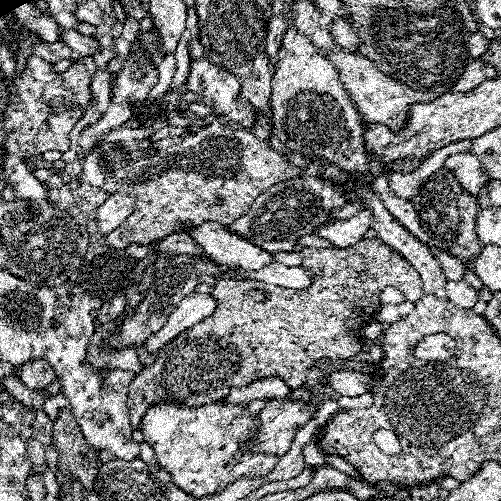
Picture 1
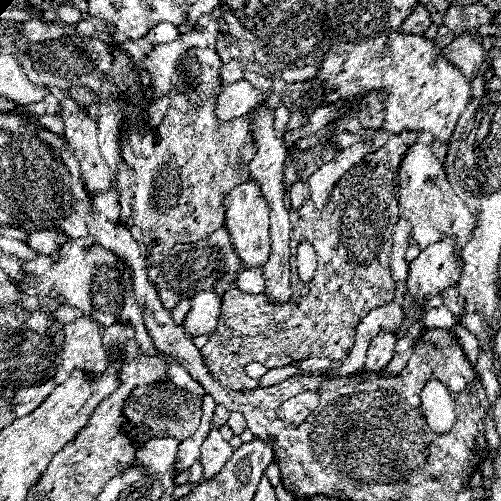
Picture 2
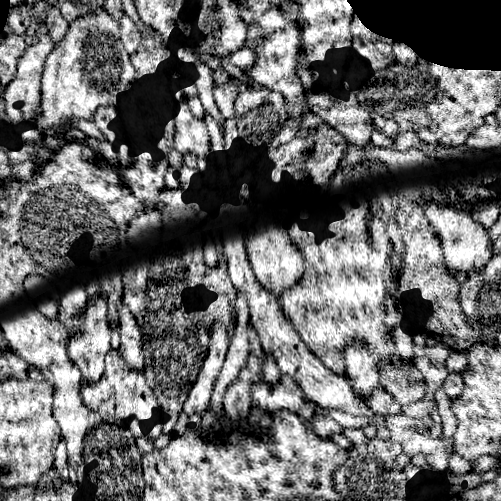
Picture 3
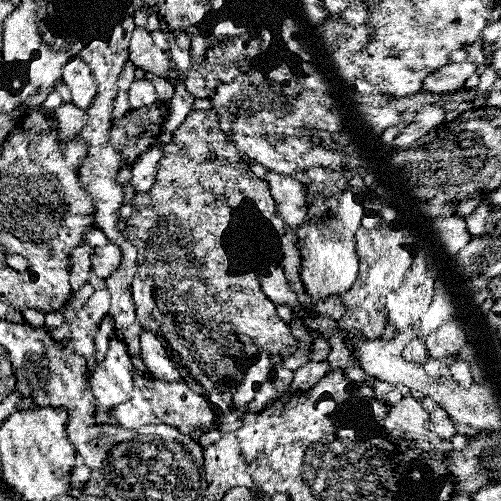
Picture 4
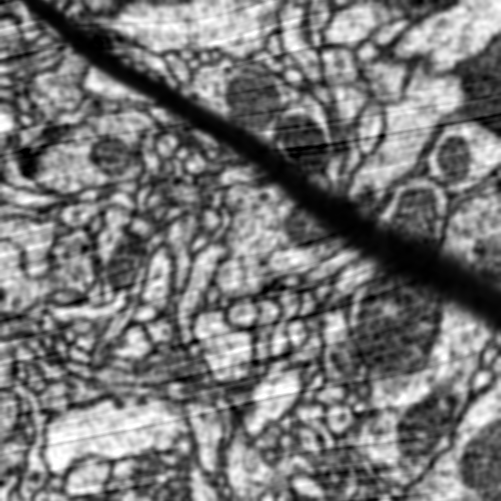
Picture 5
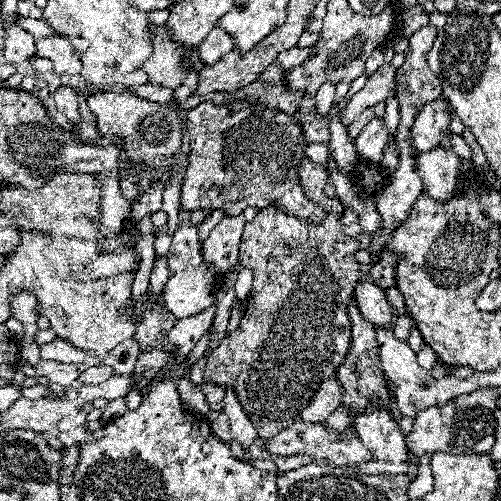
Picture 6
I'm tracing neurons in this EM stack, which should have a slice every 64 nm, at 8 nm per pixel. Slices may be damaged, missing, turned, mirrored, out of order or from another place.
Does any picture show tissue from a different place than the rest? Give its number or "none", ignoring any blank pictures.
5

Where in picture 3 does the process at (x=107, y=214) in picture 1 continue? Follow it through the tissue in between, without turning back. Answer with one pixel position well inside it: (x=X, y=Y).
(x=362, y=370)

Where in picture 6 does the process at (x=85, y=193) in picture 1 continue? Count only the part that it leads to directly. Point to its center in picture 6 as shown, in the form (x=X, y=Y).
(x=92, y=376)

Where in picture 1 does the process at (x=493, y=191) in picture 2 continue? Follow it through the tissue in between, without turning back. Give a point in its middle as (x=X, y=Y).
(x=138, y=499)

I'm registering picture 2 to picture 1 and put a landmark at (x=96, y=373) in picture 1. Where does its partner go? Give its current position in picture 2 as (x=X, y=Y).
(x=401, y=87)

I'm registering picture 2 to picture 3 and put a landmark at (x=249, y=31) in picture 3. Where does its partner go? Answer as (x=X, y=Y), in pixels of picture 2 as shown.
(x=93, y=484)

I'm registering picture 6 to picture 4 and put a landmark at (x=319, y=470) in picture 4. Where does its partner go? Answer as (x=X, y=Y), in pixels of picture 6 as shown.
(x=147, y=498)

